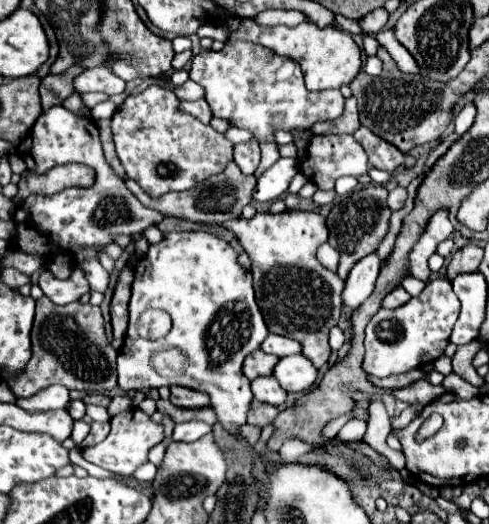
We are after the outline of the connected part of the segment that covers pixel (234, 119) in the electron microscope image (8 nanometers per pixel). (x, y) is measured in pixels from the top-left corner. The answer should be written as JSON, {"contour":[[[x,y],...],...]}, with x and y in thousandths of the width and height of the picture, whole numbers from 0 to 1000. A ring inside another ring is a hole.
{"contour":[[[513,78],[460,82],[452,97],[415,94],[395,109],[387,147],[419,170],[419,193],[427,197],[436,223],[468,231],[472,242],[509,246],[526,261],[538,303],[521,338],[534,338],[534,330],[571,303],[566,273],[558,269],[558,254],[566,246],[636,246],[648,231],[693,223],[706,204],[706,185],[693,170],[652,177],[628,174],[616,128],[599,113],[575,109],[562,97]]]}

